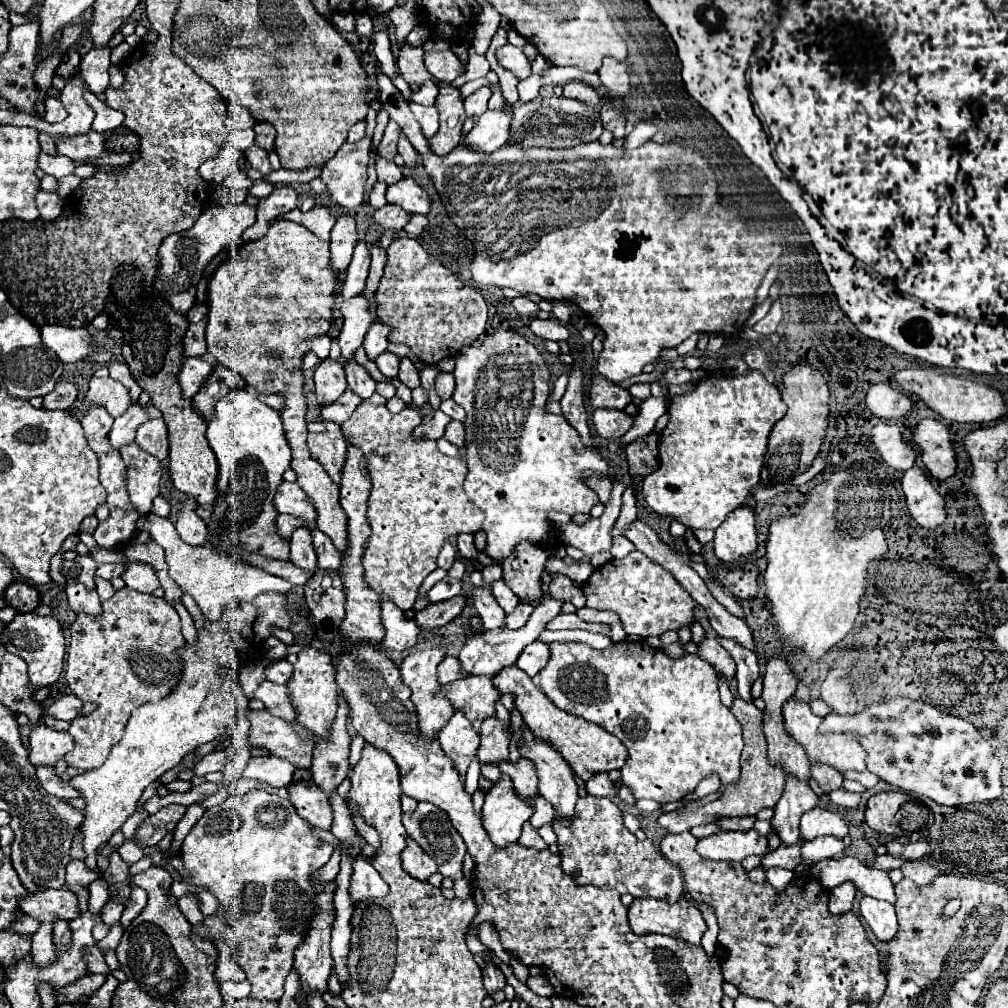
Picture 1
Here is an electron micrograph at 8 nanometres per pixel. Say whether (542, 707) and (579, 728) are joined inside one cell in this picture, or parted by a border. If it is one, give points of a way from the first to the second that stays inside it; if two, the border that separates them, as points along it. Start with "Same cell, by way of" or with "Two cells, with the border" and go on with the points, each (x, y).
Same cell, by way of (560, 715)

